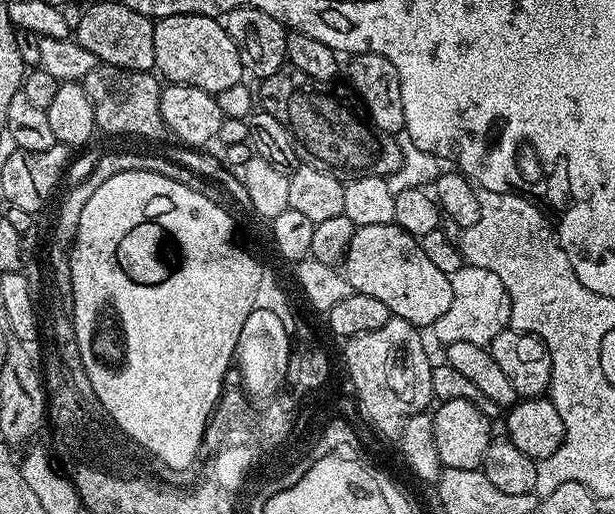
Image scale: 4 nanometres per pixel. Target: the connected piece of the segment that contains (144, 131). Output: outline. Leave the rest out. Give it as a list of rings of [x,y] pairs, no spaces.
[[[100,62],[84,81],[88,98],[92,98],[92,114],[96,114],[98,128],[114,136],[143,136],[146,140],[165,137],[166,123],[160,114],[162,88],[157,79],[159,77],[150,72],[133,72]]]

